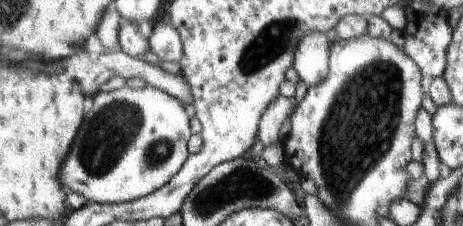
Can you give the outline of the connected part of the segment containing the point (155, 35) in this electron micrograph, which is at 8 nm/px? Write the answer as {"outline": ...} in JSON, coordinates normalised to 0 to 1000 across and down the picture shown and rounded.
{"outline":[[[337,88],[322,164],[322,217],[352,270],[384,270],[391,252],[391,173],[365,93]]]}

